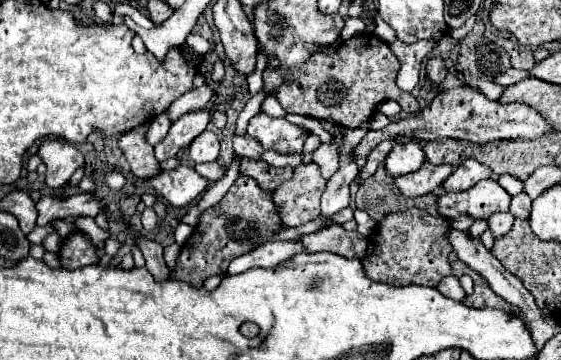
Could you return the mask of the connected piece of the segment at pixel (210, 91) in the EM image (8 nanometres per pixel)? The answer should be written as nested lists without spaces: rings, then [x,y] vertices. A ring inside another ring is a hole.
[[[205,84],[205,86],[201,86],[201,88],[193,88],[193,90],[189,90],[187,94],[183,94],[181,98],[177,98],[177,100],[169,106],[169,110],[167,110],[171,122],[175,122],[179,116],[183,116],[183,114],[187,114],[187,112],[205,108],[213,94],[215,94],[215,88]]]

